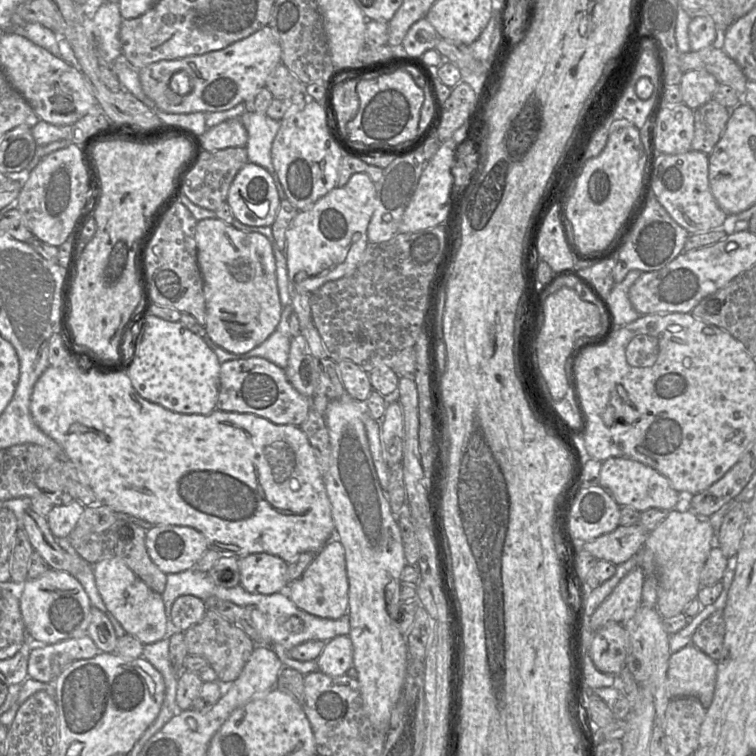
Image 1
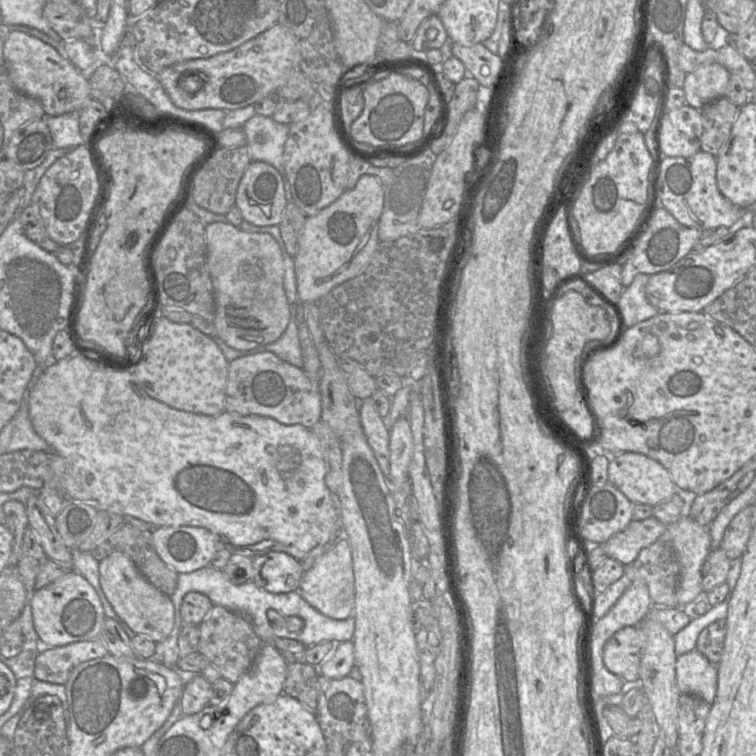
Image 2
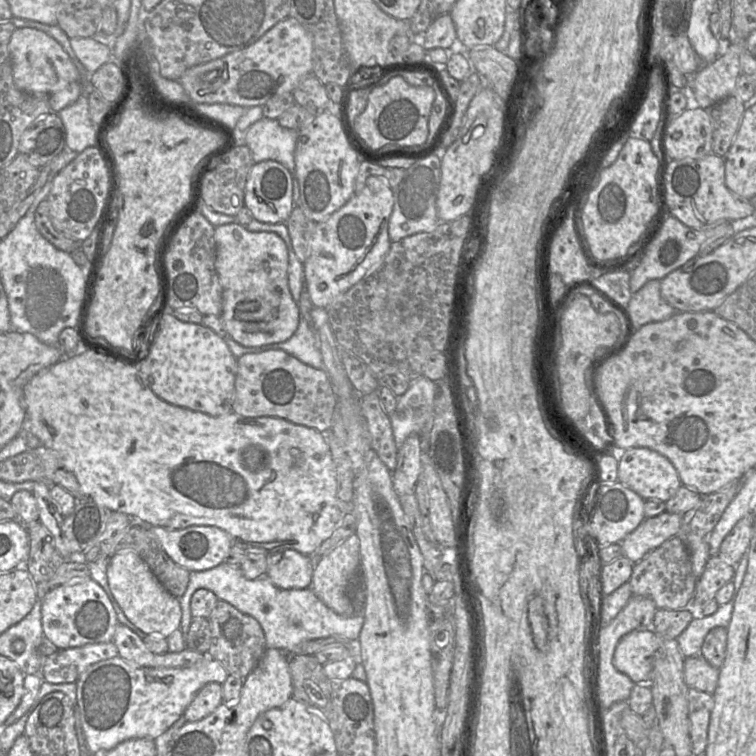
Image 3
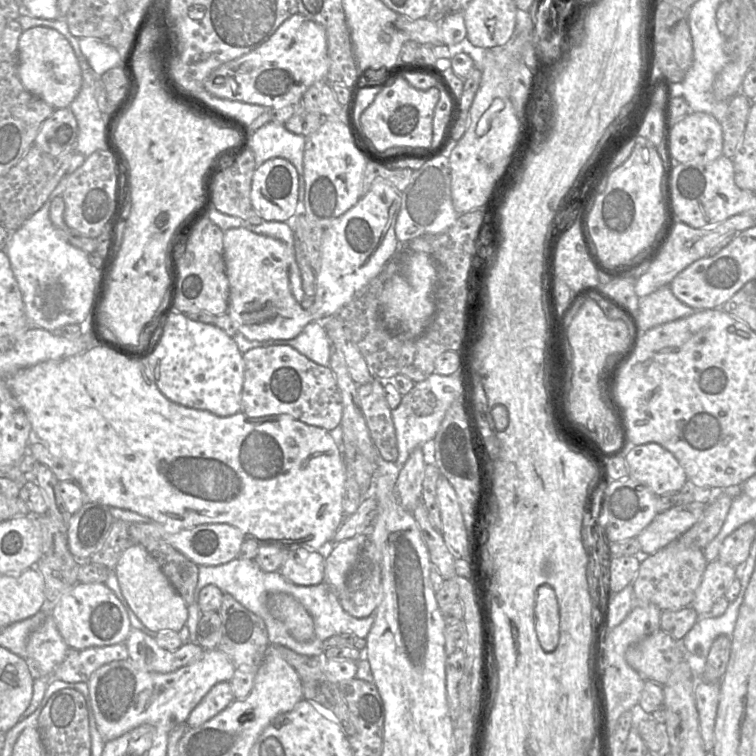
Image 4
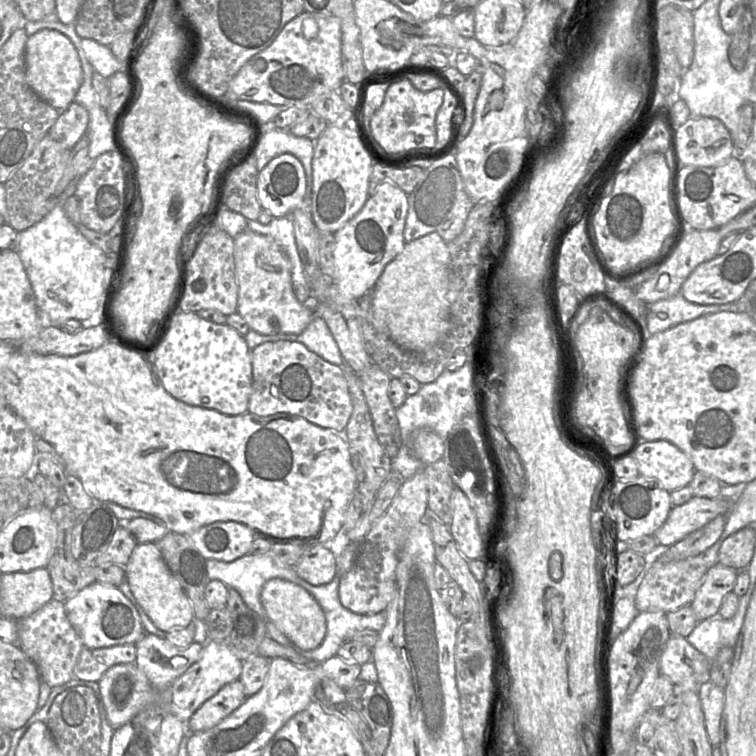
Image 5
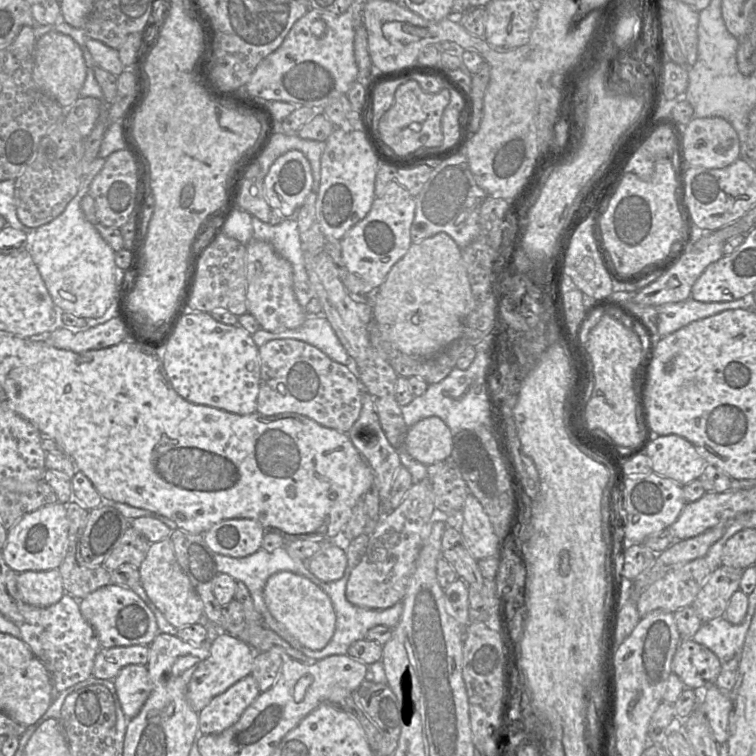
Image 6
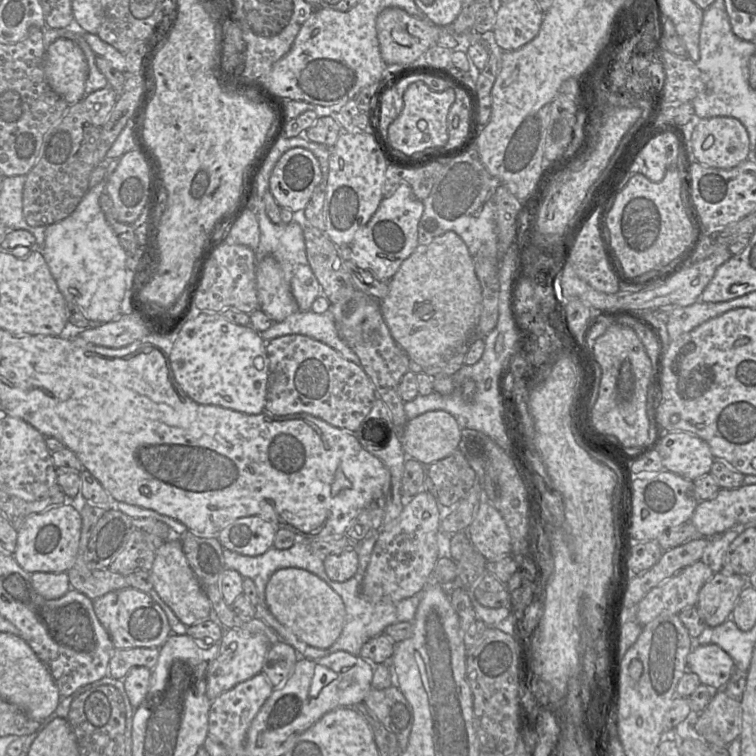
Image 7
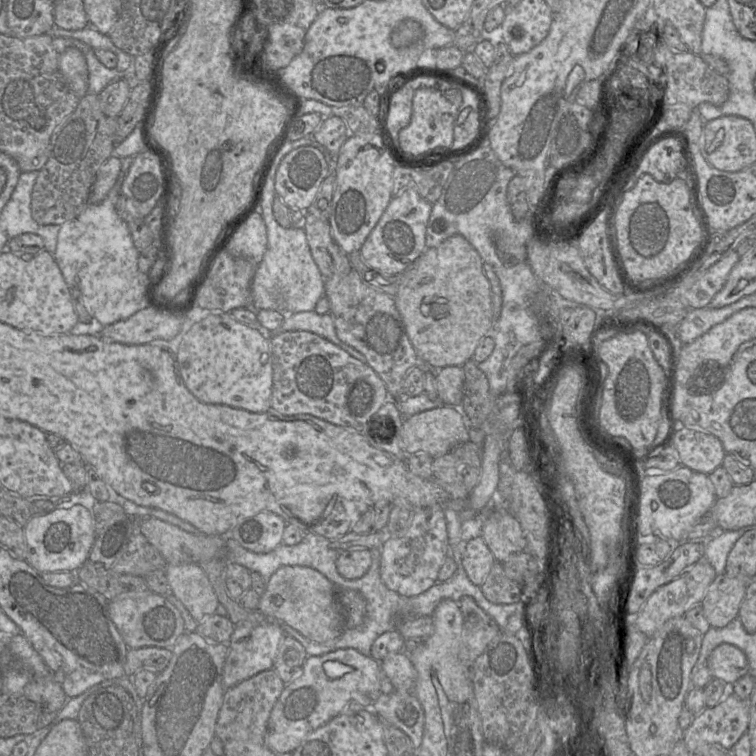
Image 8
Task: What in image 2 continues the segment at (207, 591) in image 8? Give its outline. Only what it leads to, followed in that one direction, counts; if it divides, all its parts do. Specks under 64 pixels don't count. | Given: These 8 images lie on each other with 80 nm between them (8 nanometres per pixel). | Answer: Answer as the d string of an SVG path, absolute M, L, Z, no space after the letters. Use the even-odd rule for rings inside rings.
M114 553L99 562L99 580L102 591L113 610L136 633L145 635L155 643L165 640L174 628L174 605L169 596L151 584L137 569L134 562L123 553Z

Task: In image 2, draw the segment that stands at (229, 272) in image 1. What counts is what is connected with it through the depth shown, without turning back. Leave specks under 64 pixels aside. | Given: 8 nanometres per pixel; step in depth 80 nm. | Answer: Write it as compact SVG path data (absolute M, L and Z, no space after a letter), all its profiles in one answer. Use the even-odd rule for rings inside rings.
M229 222L206 224L205 237L218 336L242 351L278 340L291 320L291 310L283 287L283 256L275 238L268 233L245 232Z

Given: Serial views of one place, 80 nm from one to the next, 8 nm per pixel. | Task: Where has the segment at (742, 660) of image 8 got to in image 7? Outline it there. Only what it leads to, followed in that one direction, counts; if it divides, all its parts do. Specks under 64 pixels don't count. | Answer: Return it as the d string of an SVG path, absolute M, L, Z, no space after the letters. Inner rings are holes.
M716 644L694 645L687 656L687 671L695 673L700 682L723 689L735 670L733 658Z

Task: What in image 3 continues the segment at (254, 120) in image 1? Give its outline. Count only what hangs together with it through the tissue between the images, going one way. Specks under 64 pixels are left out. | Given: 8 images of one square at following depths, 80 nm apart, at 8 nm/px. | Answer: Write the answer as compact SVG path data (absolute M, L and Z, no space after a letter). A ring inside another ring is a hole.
M263 117L246 130L244 144L250 149L254 163L277 161L294 177L297 136L297 131L282 127L277 119Z

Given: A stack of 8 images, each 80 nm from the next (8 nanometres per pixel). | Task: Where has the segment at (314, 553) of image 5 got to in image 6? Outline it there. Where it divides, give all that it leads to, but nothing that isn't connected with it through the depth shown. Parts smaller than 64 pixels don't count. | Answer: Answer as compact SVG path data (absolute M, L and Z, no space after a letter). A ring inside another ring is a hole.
M334 544L325 545L304 561L308 570L323 582L335 582L341 579L348 565L346 551Z

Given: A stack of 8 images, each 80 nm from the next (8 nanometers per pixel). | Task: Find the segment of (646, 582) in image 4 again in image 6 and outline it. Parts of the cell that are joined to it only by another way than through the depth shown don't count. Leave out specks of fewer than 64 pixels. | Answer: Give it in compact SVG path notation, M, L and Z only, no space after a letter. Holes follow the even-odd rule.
M697 558L669 571L639 596L636 607L640 617L656 609L674 613L691 606L711 572L705 558Z

